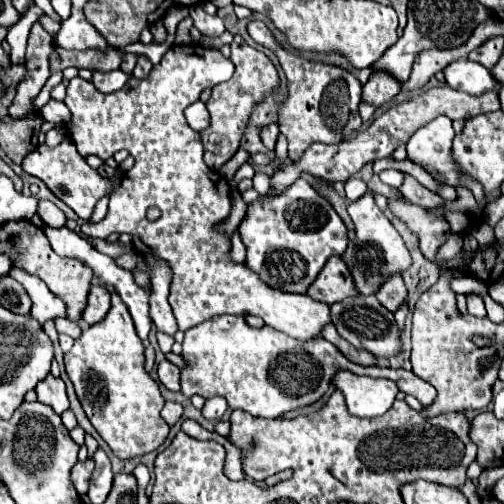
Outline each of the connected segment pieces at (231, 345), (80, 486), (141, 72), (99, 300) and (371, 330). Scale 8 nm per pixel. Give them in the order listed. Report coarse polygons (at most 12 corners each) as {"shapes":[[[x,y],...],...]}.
{"shapes":[[[222,314],[186,330],[184,396],[278,418],[320,400],[340,370],[364,368],[324,338],[300,342]],[[94,462],[72,468],[72,484],[80,496],[88,492]],[[138,56],[134,76],[146,78],[152,70],[152,62],[146,56]],[[92,286],[82,322],[96,324],[110,310],[110,292]],[[374,296],[330,306],[352,346],[392,358],[400,346],[394,314]]]}

